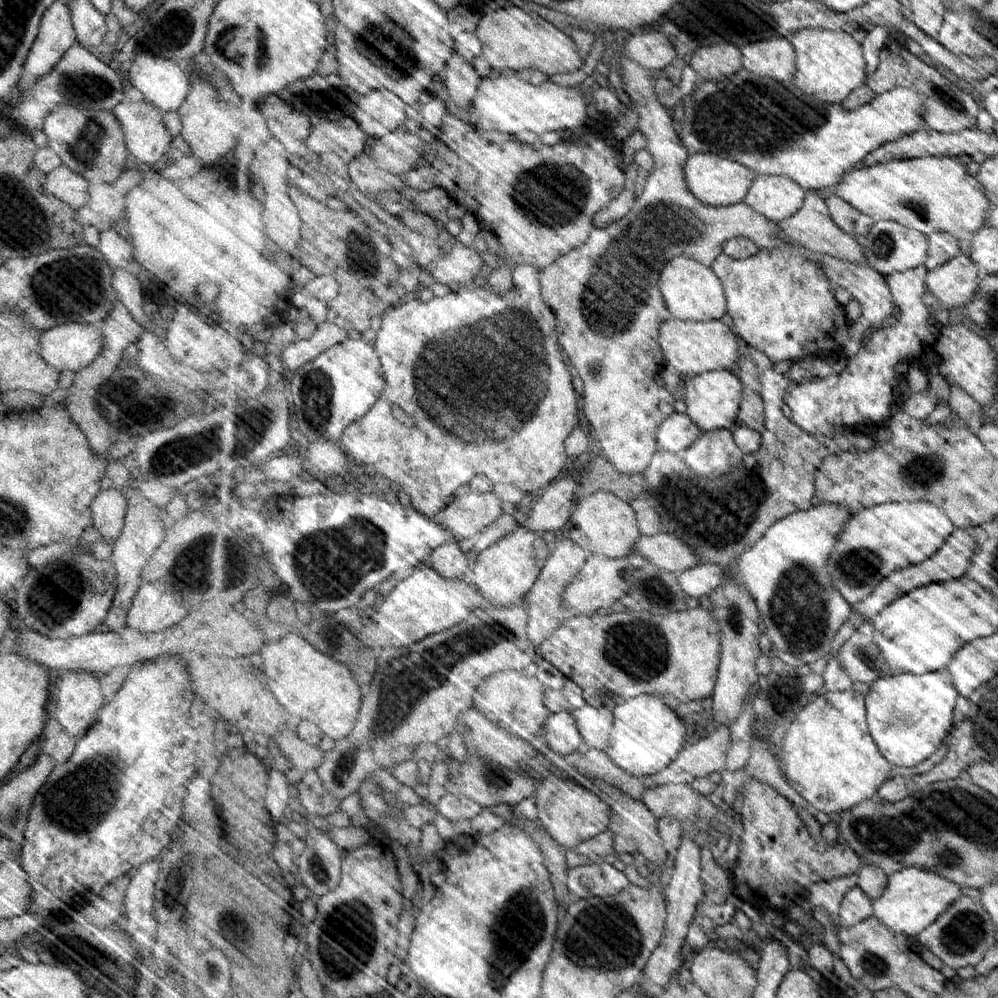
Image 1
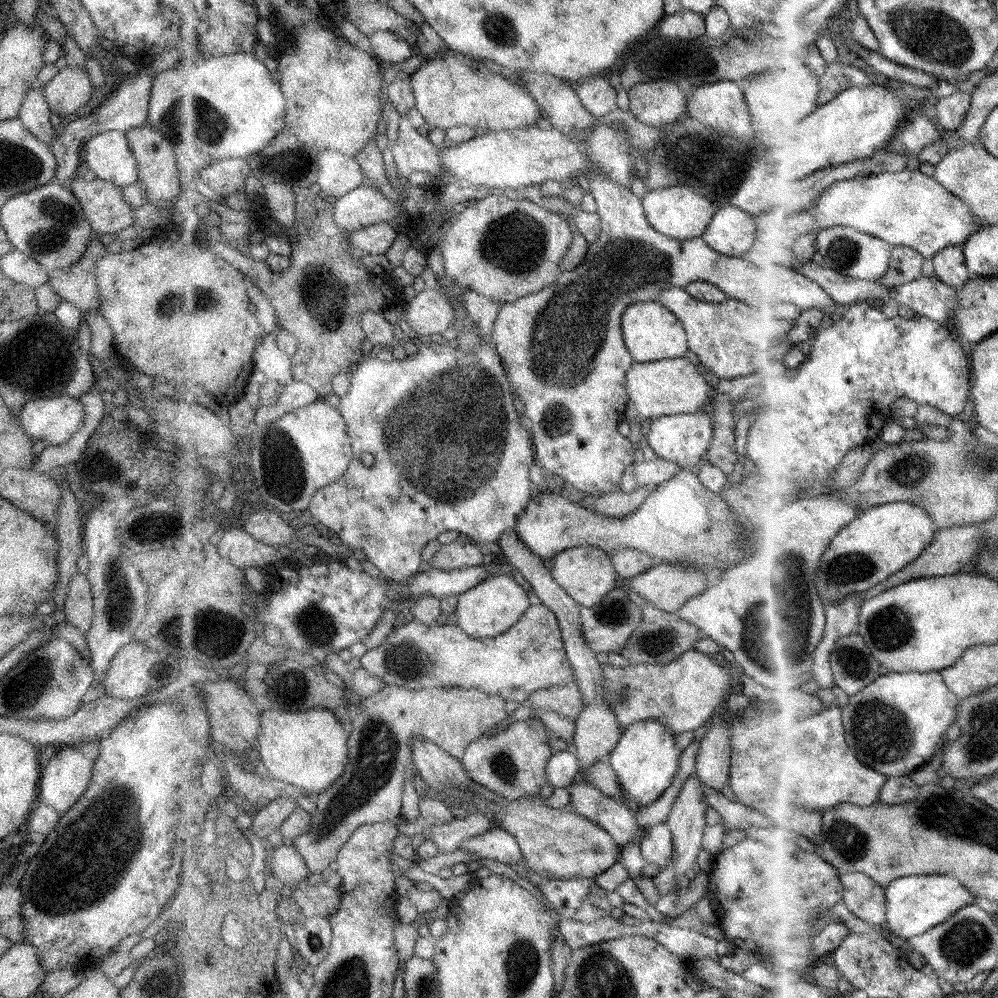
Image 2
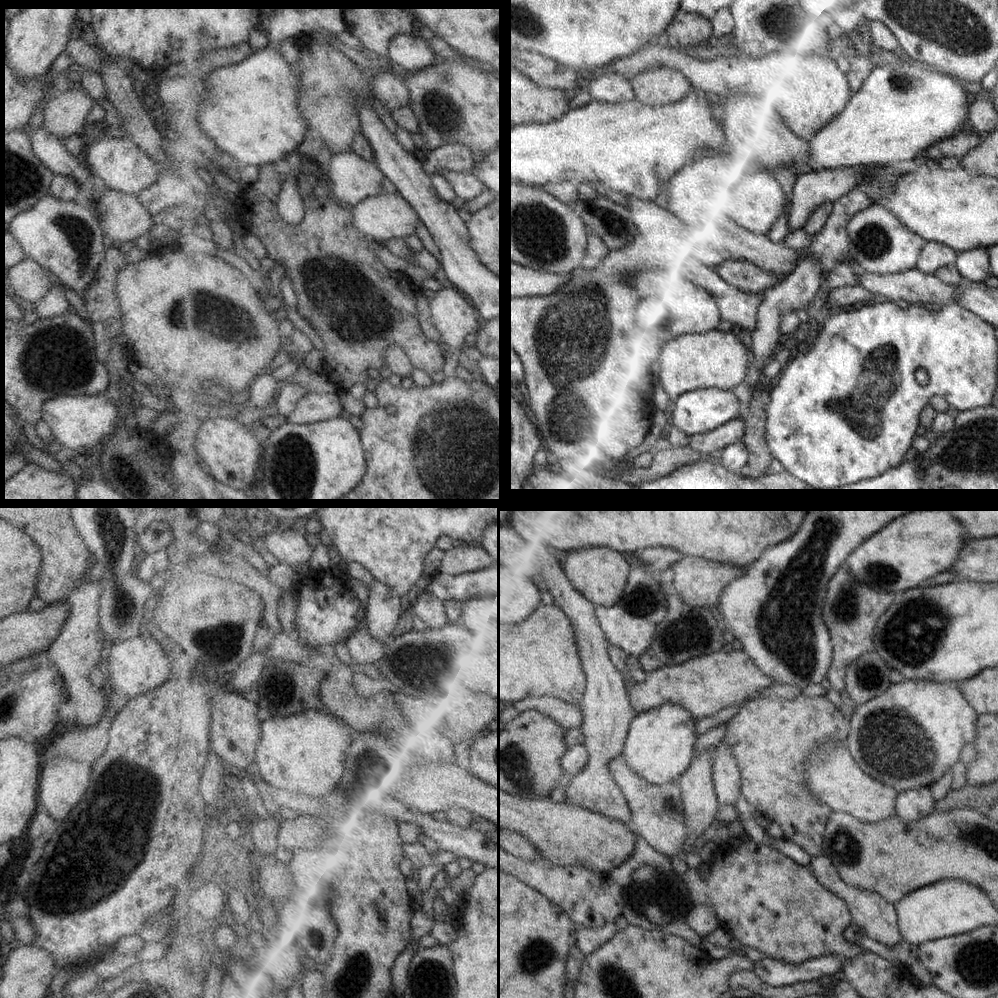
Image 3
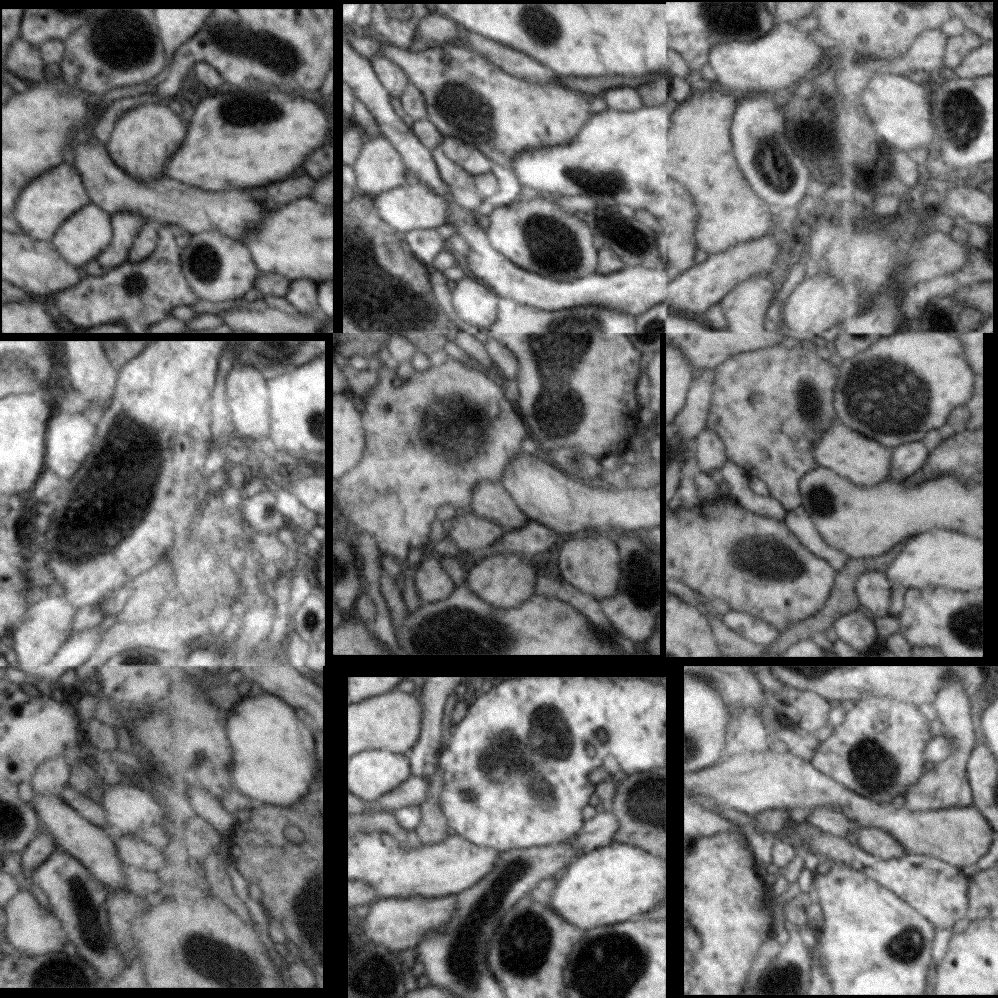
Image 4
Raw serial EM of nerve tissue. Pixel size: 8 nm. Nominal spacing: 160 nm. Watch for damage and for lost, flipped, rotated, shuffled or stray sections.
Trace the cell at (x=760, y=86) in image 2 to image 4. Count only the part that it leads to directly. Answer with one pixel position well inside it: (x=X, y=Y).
(x=146, y=140)

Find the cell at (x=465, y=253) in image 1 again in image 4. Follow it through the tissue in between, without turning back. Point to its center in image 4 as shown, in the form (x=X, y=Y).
(x=477, y=305)

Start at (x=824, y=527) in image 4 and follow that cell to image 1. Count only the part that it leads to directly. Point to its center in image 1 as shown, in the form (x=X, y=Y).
(x=952, y=828)

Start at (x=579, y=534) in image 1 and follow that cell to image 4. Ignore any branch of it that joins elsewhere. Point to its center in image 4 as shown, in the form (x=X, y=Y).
(x=593, y=563)

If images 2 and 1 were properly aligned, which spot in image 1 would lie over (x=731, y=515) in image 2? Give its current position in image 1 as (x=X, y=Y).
(x=767, y=481)

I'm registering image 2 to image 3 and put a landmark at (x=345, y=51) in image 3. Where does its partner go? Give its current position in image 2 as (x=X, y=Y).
(x=345, y=44)

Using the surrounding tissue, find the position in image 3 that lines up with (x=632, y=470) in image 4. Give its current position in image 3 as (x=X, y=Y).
(x=654, y=463)

